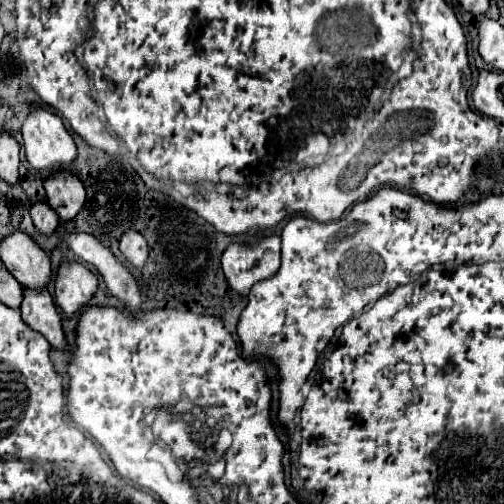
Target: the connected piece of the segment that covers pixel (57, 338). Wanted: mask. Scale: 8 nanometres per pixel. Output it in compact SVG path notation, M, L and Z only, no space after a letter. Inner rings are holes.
M25 290L25 298L23 298L23 304L19 310L21 310L23 322L31 330L43 334L53 348L59 348L63 352L69 350L69 344L65 340L65 332L61 326L61 316L55 310L53 298L47 290L43 290L43 292Z

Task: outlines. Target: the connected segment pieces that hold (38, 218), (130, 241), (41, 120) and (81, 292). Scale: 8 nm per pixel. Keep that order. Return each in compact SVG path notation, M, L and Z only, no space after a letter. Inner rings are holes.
M33 204L31 206L31 218L33 218L33 226L43 236L51 236L59 226L57 214L47 204Z
M135 230L125 232L125 234L123 234L123 238L121 238L119 248L121 248L121 252L123 252L125 260L127 260L133 268L141 270L141 268L147 264L149 248L147 248L145 238L143 238L139 232L135 232Z
M31 112L23 122L21 132L27 162L37 172L63 170L77 156L71 134L65 130L61 118L53 112Z
M61 262L55 278L55 298L61 310L71 318L91 302L99 286L97 276L79 262Z

